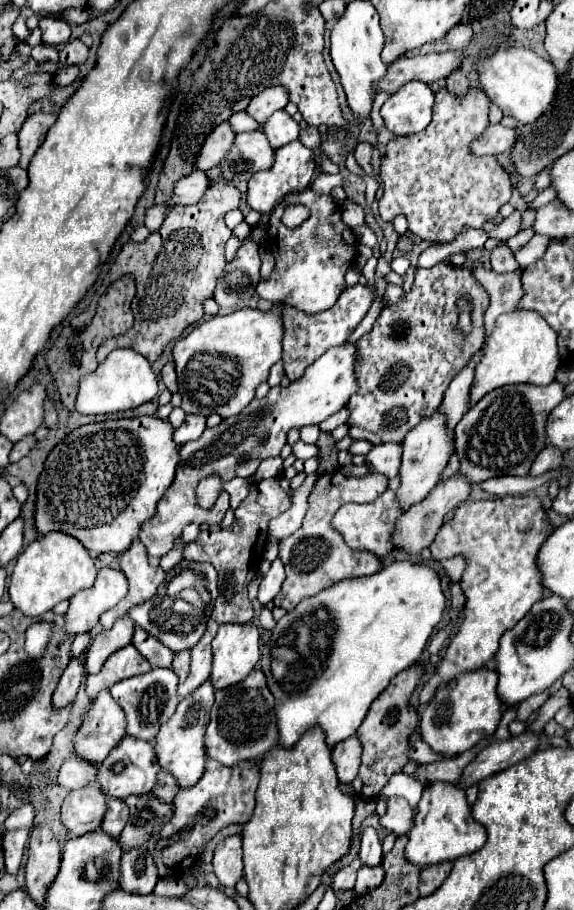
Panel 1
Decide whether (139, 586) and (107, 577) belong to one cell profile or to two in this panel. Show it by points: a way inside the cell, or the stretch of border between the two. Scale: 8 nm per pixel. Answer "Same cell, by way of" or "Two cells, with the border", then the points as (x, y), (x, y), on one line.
Two cells, with the border (99, 625), (100, 616), (106, 610), (116, 606), (122, 598), (125, 598), (129, 590), (129, 584), (124, 572), (117, 567)

